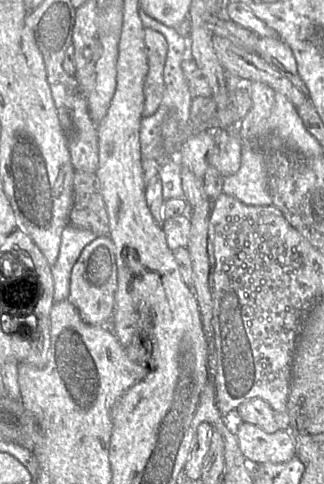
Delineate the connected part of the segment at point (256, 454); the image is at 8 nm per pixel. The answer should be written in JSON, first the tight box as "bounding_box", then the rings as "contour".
{"bounding_box":[236,423,295,464],"contour":[[[250,423],[236,424],[240,451],[250,464],[285,463],[295,457],[295,441],[287,430],[267,433]]]}

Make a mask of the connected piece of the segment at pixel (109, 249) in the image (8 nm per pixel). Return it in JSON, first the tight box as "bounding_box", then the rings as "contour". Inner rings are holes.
{"bounding_box":[67,236,118,325],"contour":[[[99,236],[81,252],[71,270],[67,300],[78,310],[82,320],[90,325],[105,325],[114,310],[118,285],[115,246],[110,236]]]}

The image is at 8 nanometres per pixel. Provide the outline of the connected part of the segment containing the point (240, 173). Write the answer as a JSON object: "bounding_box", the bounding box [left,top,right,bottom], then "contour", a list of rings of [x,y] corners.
{"bounding_box":[222,145,271,206],"contour":[[[243,145],[240,168],[235,174],[224,177],[222,193],[250,206],[271,205],[264,155]]]}

